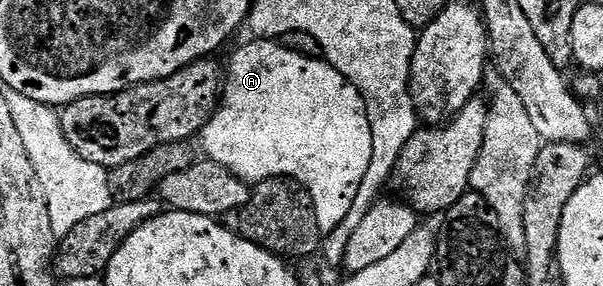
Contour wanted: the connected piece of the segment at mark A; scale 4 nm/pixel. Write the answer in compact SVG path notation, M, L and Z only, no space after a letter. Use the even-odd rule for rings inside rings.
M251 38L248 41L248 44L241 45L232 54L231 61L225 64L225 83L221 89L221 103L201 133L202 155L208 160L225 166L234 176L247 181L251 186L259 184L262 180L276 178L294 180L311 196L320 233L326 234L337 230L337 226L341 226L341 222L345 222L345 214L349 214L349 209L353 207L353 198L357 198L357 190L361 190L361 178L365 178L365 170L369 170L369 158L373 158L373 130L369 126L369 114L365 110L365 102L361 98L357 86L348 84L345 77L336 68L331 67L326 60L297 54L286 48L282 42L258 38Z

